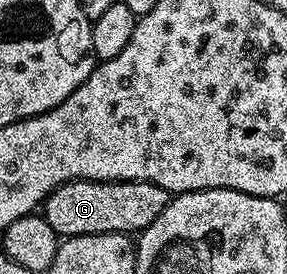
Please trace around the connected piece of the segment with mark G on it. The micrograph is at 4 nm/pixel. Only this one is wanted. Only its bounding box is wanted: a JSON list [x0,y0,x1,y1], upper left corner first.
[41,179,173,237]

